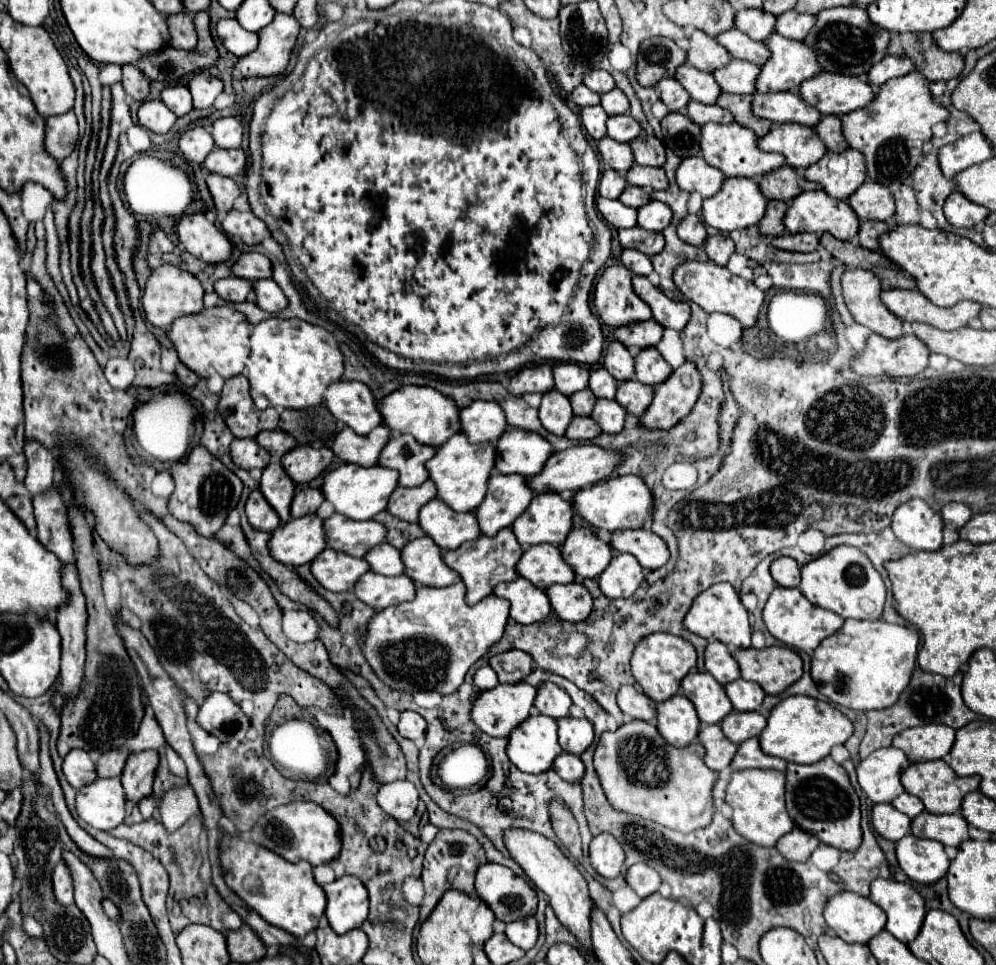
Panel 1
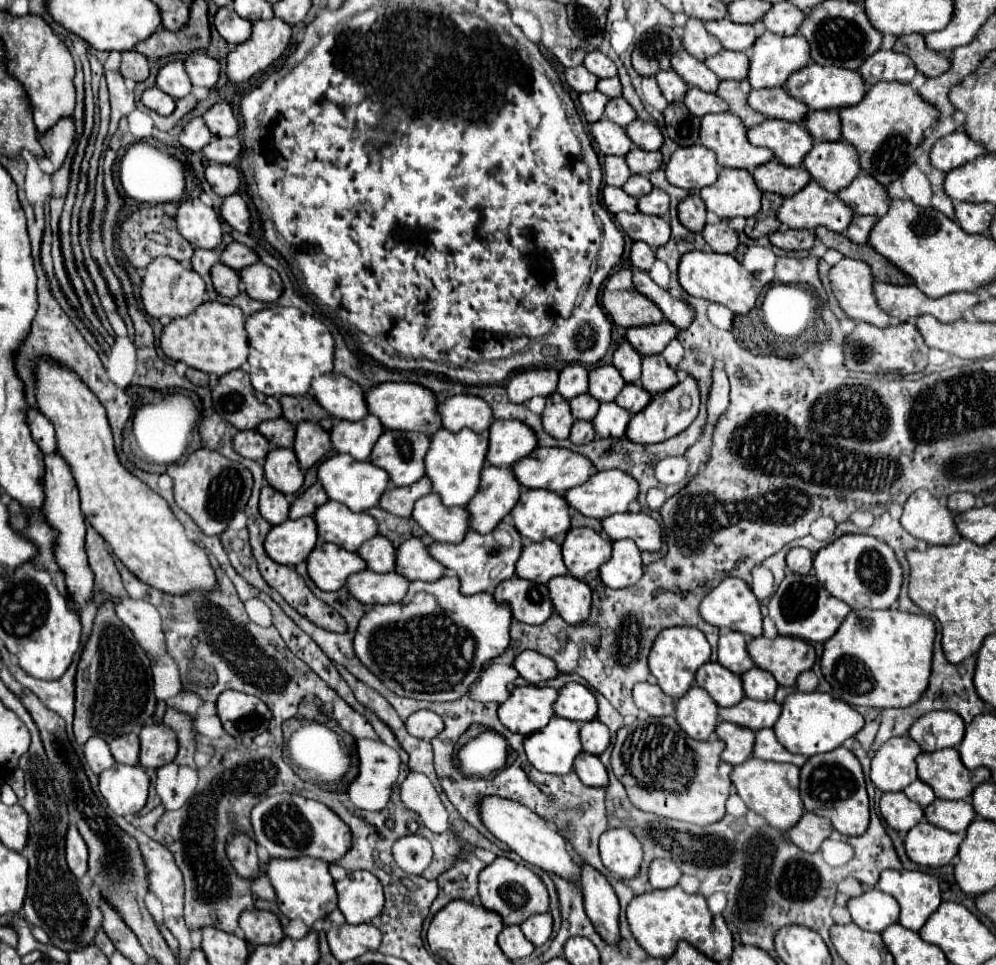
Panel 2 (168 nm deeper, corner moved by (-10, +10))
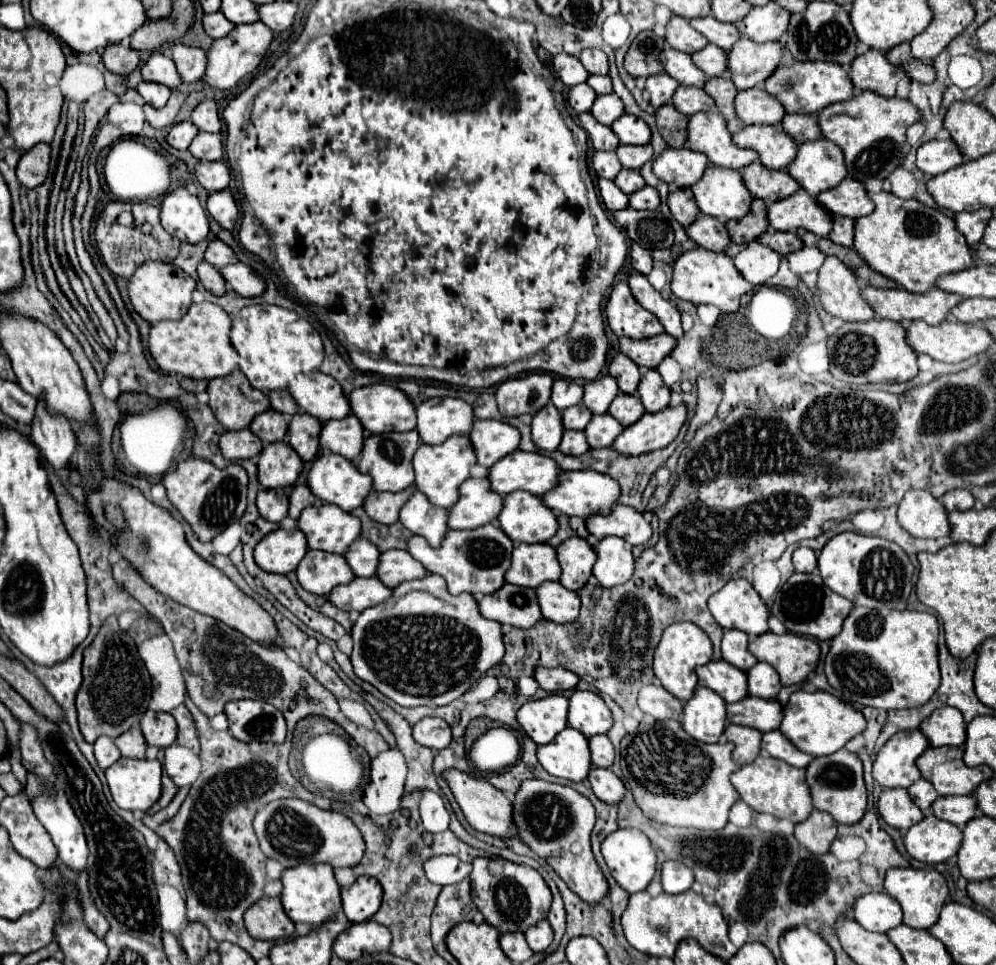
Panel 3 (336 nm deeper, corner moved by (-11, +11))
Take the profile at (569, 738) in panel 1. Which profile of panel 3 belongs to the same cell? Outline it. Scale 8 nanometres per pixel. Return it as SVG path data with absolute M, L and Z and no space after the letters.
M603 734L603 736L593 736L589 740L589 748L591 748L591 760L597 768L611 768L613 760L615 760L615 750L611 740Z

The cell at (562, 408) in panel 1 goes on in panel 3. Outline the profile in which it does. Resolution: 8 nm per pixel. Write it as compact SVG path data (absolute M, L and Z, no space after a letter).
M547 404L541 408L531 422L531 438L541 450L555 450L563 436L563 424L559 424L561 412Z

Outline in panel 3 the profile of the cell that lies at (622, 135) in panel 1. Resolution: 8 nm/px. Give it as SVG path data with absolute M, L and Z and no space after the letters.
M605 94L605 96L597 96L595 104L591 106L591 114L595 116L597 122L611 126L613 120L619 118L619 114L623 114L623 102L617 94Z

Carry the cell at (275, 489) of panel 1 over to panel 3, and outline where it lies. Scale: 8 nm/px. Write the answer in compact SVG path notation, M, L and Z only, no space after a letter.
M273 442L263 448L257 462L257 476L263 488L293 486L303 468L301 458L287 442Z

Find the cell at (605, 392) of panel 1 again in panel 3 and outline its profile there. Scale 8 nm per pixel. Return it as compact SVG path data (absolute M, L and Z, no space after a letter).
M601 376L585 384L583 404L591 410L591 414L605 414L617 394L619 394L619 388L615 380L611 380L611 376Z

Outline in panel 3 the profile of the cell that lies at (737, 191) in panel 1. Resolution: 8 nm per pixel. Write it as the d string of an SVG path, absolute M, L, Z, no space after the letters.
M707 166L699 184L691 186L699 210L713 218L743 218L753 198L743 188L739 172L719 166Z

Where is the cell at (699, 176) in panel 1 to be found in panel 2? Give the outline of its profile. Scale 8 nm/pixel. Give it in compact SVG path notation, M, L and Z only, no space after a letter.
M704 145L680 147L666 165L666 177L672 185L682 189L702 189L704 185L696 183L716 183L718 179L718 161L714 151L706 149Z

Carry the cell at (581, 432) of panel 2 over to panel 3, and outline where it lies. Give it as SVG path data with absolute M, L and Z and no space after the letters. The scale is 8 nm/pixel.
M565 432L565 434L563 434L563 440L561 440L561 444L559 444L559 450L561 450L563 454L569 454L569 456L573 456L573 454L581 456L581 454L587 452L589 448L587 448L587 440L585 440L583 432Z

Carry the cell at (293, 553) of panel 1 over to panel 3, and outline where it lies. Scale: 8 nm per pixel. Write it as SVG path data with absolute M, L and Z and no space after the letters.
M297 528L293 530L275 530L267 534L255 546L255 564L263 572L273 574L289 574L293 572L307 552L307 542L303 540L303 532Z

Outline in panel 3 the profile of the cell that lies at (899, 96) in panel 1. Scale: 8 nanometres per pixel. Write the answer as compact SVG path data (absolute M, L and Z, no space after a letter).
M861 92L847 102L835 102L817 112L817 122L823 138L843 150L847 172L859 182L869 178L885 180L901 164L905 130L917 120L919 110L915 110L909 100L883 100L883 96L871 96L871 92Z

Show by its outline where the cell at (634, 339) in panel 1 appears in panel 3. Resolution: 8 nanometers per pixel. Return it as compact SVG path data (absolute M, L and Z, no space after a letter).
M665 332L659 336L653 336L651 340L619 340L619 350L629 356L637 366L645 368L657 368L659 362L671 354L677 340L671 340Z

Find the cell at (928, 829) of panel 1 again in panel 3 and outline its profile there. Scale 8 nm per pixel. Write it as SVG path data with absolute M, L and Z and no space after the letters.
M941 796L931 806L933 814L955 826L965 826L977 810L977 800L969 796Z

